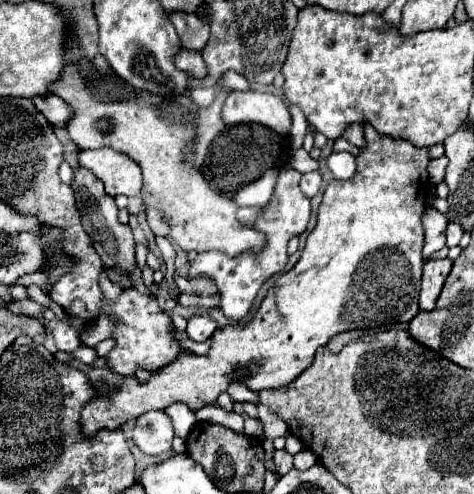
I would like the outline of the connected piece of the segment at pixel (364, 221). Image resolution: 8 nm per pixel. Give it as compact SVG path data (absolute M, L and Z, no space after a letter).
M363 123L363 131L365 147L361 147L355 155L355 175L347 181L333 179L327 185L317 211L317 225L307 235L301 259L291 271L283 273L283 277L275 281L255 317L245 327L229 325L215 331L215 335L211 337L213 345L207 355L199 357L181 353L169 367L163 367L163 371L155 371L145 385L131 377L113 393L101 389L99 397L89 401L81 411L81 427L85 435L93 435L103 427L117 429L131 417L139 417L153 409L165 409L175 401L181 401L195 411L207 403L215 403L217 395L227 389L227 381L235 377L247 381L247 387L251 391L285 387L305 367L311 365L315 351L323 347L333 335L347 329L379 329L401 325L409 323L415 317L415 313L419 311L423 267L421 217L427 209L429 193L429 149L415 147L407 139L389 139L389 135L379 135L369 123Z

